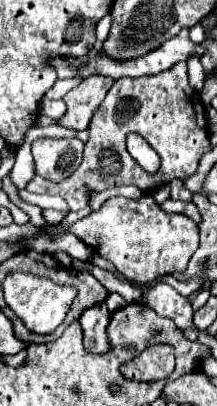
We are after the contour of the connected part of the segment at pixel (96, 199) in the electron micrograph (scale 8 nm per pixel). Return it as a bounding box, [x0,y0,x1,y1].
[89,189,113,211]

